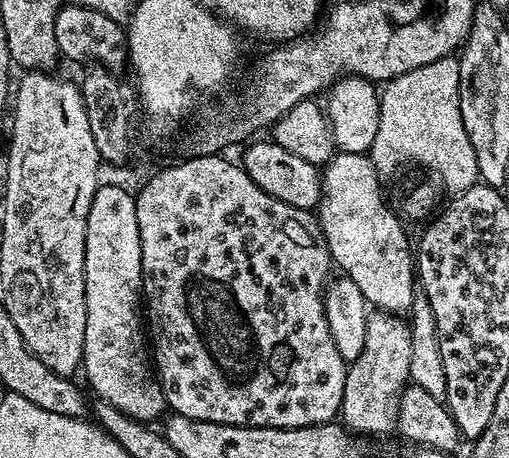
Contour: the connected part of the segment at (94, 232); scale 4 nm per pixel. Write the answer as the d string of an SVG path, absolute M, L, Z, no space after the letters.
M103 182L92 197L92 209L88 209L86 230L86 328L84 329L84 353L81 370L97 398L111 403L120 413L138 419L147 425L153 419L161 420L167 414L166 398L162 385L156 378L152 351L148 346L148 331L144 326L142 294L142 254L140 253L140 225L136 225L135 196L129 195L114 183Z

